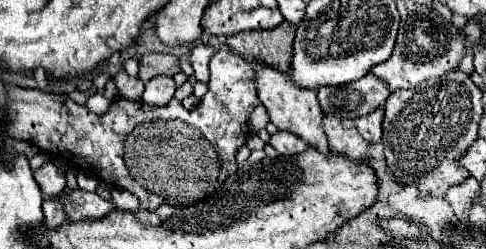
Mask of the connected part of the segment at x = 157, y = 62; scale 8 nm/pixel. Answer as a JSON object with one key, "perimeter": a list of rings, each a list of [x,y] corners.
{"perimeter":[[[154,53],[154,55],[144,55],[140,59],[140,73],[138,79],[142,79],[144,83],[150,81],[154,75],[176,75],[180,71],[178,59],[174,55],[162,55],[162,53]]]}

